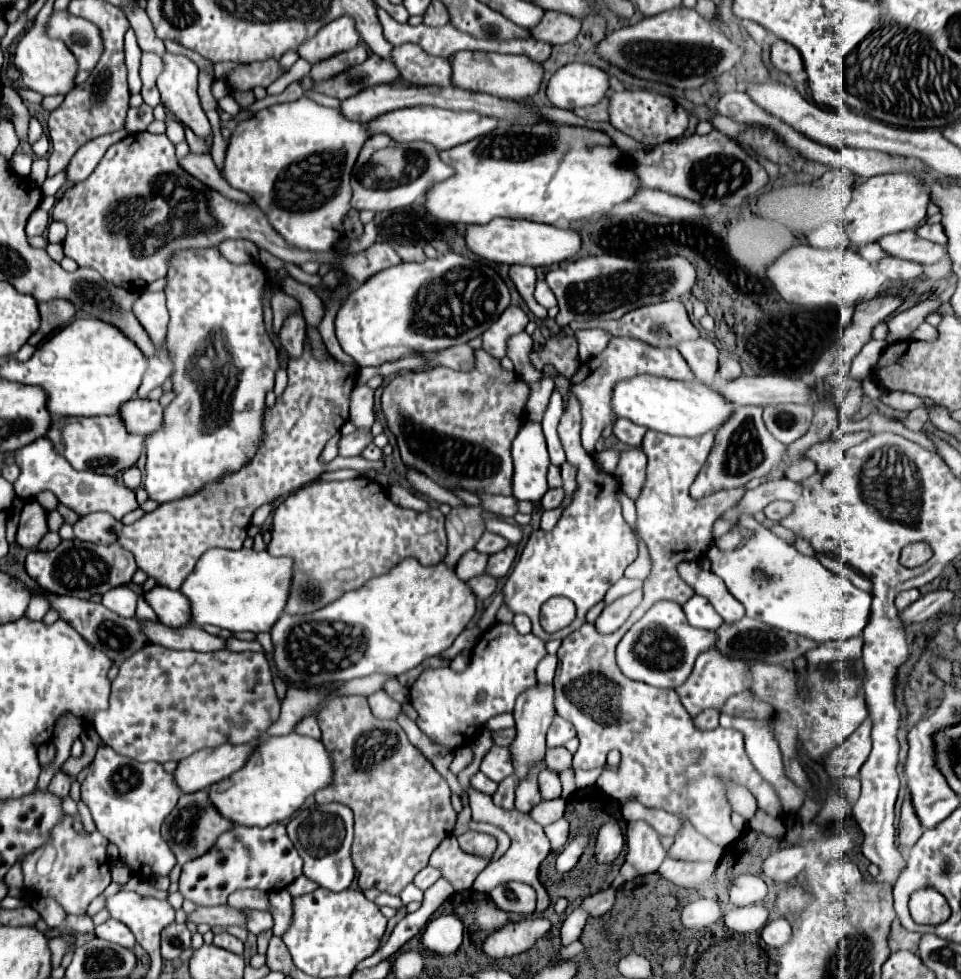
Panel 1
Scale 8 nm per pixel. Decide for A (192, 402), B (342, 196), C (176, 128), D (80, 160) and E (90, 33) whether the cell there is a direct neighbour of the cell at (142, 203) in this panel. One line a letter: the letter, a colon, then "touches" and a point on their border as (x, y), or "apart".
A: touches (186, 248)
B: touches (283, 236)
C: touches (169, 139)
D: touches (99, 161)
E: apart

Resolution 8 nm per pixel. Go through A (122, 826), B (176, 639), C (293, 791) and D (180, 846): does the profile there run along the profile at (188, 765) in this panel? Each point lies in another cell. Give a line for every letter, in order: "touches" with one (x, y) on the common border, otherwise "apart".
A: touches (176, 783)
B: apart
C: touches (234, 770)
D: touches (195, 791)

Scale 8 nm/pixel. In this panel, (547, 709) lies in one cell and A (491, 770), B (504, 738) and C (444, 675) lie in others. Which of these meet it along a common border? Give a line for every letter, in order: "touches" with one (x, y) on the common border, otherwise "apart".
A: touches (511, 759)
B: touches (514, 736)
C: touches (521, 693)

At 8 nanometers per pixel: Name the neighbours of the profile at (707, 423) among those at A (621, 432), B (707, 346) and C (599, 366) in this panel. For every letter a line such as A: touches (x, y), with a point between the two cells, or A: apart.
A: touches (633, 422)
B: touches (700, 381)
C: touches (636, 376)

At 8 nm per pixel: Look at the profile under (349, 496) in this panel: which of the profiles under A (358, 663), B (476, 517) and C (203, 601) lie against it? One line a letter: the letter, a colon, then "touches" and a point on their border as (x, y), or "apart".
A: touches (365, 583)
B: touches (446, 537)
C: touches (290, 576)

